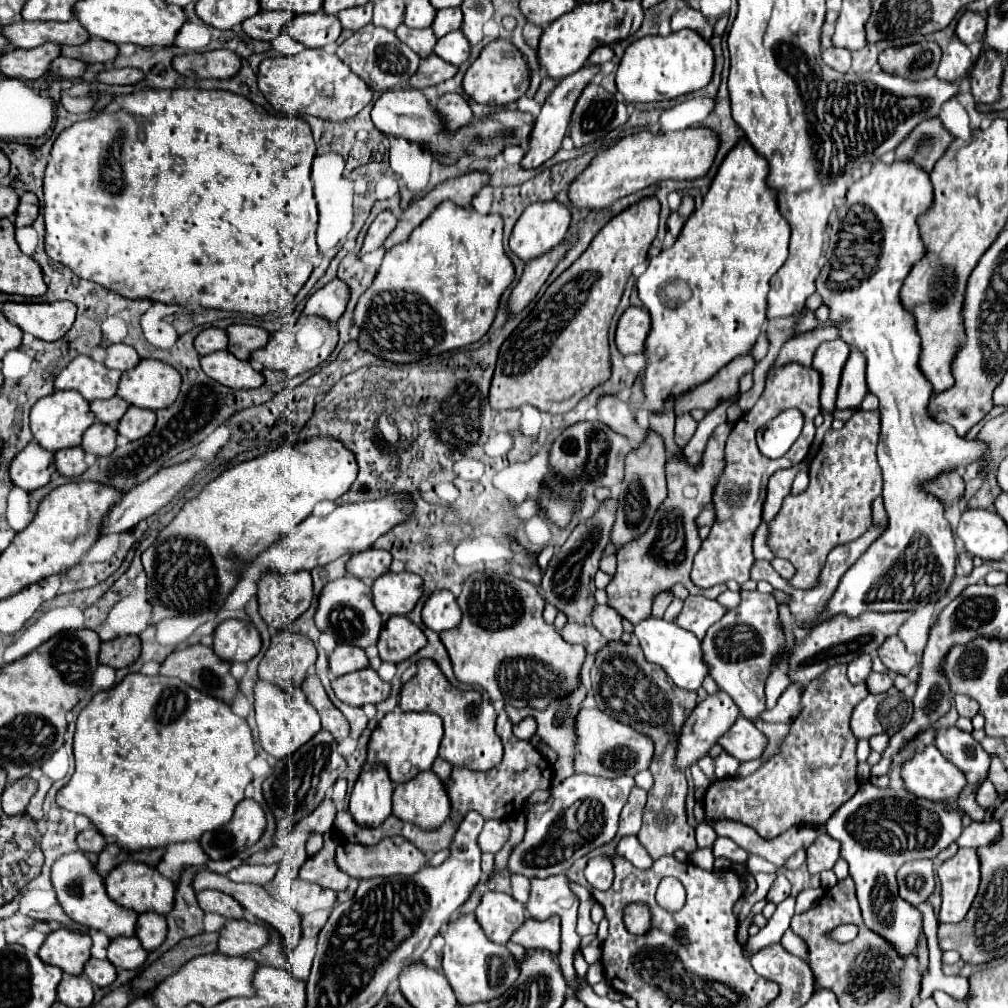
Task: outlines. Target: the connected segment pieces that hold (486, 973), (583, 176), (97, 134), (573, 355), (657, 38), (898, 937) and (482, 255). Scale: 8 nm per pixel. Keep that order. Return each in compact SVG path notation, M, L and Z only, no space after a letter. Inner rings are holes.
M466 913L452 919L440 931L440 935L446 941L442 951L442 969L456 993L458 1003L472 1005L472 1003L496 999L506 989L510 989L512 983L518 979L518 973L520 973L518 961L512 957L512 953L504 945L496 945L484 935L474 913Z
M708 127L684 129L674 133L650 133L638 131L620 139L616 145L596 155L588 169L576 177L570 185L570 201L576 207L602 209L610 207L614 201L646 189L654 183L674 179L674 181L694 181L704 177L714 163L718 153L718 137L712 135Z
M144 89L144 91L136 91L132 95L122 95L116 97L98 117L94 119L86 119L86 121L78 121L72 127L68 127L66 131L60 133L60 137L56 139L52 153L50 153L50 161L46 167L46 175L44 175L44 223L46 223L46 239L44 239L44 251L50 259L70 267L78 277L86 279L86 281L94 281L126 299L148 299L148 301L160 301L166 305L180 305L188 311L196 311L198 307L206 307L206 309L222 309L222 311L238 311L238 313L252 313L252 315L266 315L266 313L274 313L278 309L284 309L294 297L296 293L304 287L304 283L308 281L314 265L312 259L318 255L318 247L316 247L316 227L318 227L318 209L316 209L316 199L312 195L312 181L310 181L310 165L312 165L312 157L316 155L316 145L310 133L310 127L304 119L300 117L288 117L288 115L270 115L266 113L260 105L252 103L250 99L242 97L242 95L234 95L230 91L196 91L196 89Z
M648 197L610 219L572 267L546 289L532 313L500 347L488 395L492 409L532 405L546 413L564 415L594 387L610 379L610 321L632 269L646 259L658 233L658 213L658 199Z
M682 29L678 33L662 35L646 35L634 41L618 67L616 85L626 101L648 103L648 101L664 101L674 99L698 89L704 89L712 81L714 73L714 51L702 35L692 29Z
M866 781L826 823L826 831L842 843L842 857L850 865L850 877L856 883L856 897L866 927L884 935L902 959L918 955L924 925L918 907L906 903L898 895L896 871L906 861L934 859L942 849L960 837L960 817L964 811L958 803L948 803L948 807L936 801L910 797L904 789L878 789ZM948 807L952 811L948 811Z
M450 201L440 203L440 205L434 209L434 213L432 213L422 225L418 225L418 227L412 231L412 235L408 237L408 241L392 247L392 249L384 255L382 265L380 265L380 269L378 269L378 275L376 275L374 283L372 283L372 285L368 287L368 291L360 297L360 301L358 301L356 309L354 309L354 323L356 323L356 327L360 329L360 333L358 333L358 345L360 345L362 349L366 349L366 351L370 351L370 353L386 359L386 361L394 361L394 363L414 363L414 361L420 361L420 359L424 359L424 357L440 355L440 353L444 353L444 351L458 349L458 347L464 347L464 345L470 345L470 343L480 341L480 339L488 333L492 321L496 319L502 293L504 293L504 291L508 289L508 285L514 281L514 265L512 265L512 261L508 259L508 255L504 253L504 249L502 249L502 227L504 227L504 223L502 223L502 217L500 217L500 215L492 215L492 213L490 213L490 215L480 215L480 213L474 211L474 209L464 209L464 207L458 207L458 205L450 203Z

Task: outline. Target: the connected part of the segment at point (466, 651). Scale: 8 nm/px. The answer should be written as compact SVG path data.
M472 573L464 583L462 583L462 593L458 597L458 607L462 611L462 623L456 629L442 631L440 639L452 659L452 667L456 673L456 679L462 683L470 685L480 685L488 695L490 701L502 699L508 705L514 707L536 707L544 709L550 701L564 697L566 693L574 691L578 687L578 677L580 669L586 657L584 647L570 645L566 643L560 633L544 623L542 611L544 611L544 599L538 593L538 587L524 581L516 579L510 573Z

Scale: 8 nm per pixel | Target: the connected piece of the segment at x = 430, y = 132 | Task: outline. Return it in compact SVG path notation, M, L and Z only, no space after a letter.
M392 89L382 93L372 107L372 121L380 133L402 137L420 145L424 151L436 155L442 165L454 165L462 155L484 159L484 157L496 157L498 153L504 151L504 147L510 145L526 147L530 131L534 127L534 117L530 113L502 109L482 119L474 119L472 123L460 127L458 131L446 131L442 115L438 115L436 107L430 105L426 95L420 93L418 89Z

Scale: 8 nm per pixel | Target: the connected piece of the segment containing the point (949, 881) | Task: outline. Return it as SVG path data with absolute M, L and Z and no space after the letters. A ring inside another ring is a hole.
M960 849L952 859L938 867L942 883L942 923L960 923L978 891L980 861L974 849Z

